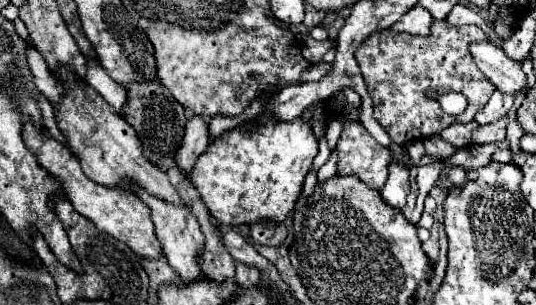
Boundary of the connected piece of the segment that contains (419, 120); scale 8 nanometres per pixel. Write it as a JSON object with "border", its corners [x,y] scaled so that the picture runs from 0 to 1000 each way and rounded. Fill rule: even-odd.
{"border":[[[808,66],[800,118],[737,111],[711,98],[692,111],[666,157],[662,197],[696,321],[696,380],[726,433],[733,466],[759,475],[785,446],[800,452],[819,439],[841,400],[879,400],[890,361],[909,341],[924,275],[905,262],[901,236],[890,223],[890,210],[882,210],[882,184],[875,170],[879,138],[897,131],[909,131],[909,118],[894,85],[841,85],[834,66]],[[800,295],[815,308],[860,302],[875,328],[875,348],[864,374],[838,380],[834,367],[826,367],[815,321],[797,315]]]}

